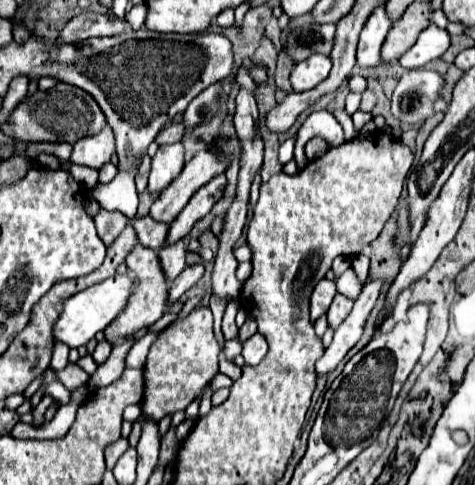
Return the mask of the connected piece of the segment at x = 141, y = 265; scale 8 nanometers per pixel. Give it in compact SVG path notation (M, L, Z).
M137 245L133 247L133 251L125 257L125 263L131 271L135 271L135 277L137 277L137 287L133 291L133 295L129 297L127 301L127 307L119 313L119 317L105 329L105 339L111 343L111 345L117 345L129 337L133 337L139 329L143 327L151 327L157 319L161 319L161 315L165 313L165 307L167 307L167 279L161 271L161 265L159 265L159 257L153 249L149 247L143 247L143 245Z

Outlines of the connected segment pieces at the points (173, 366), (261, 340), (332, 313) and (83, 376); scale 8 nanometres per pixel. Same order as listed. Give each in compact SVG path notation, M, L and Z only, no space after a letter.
M197 307L185 319L177 319L175 323L171 323L151 343L143 369L145 389L141 407L145 415L151 415L151 419L159 423L167 415L185 411L187 405L195 401L201 395L203 387L209 385L209 381L217 375L219 355L221 345L217 343L213 333L213 315L209 307Z
M255 333L253 337L249 337L245 343L243 343L243 359L245 359L245 365L257 365L267 353L267 341L261 333Z
M337 293L337 297L335 297L333 303L331 303L331 309L329 309L329 313L327 313L329 327L331 327L331 329L337 329L337 327L345 321L345 317L351 313L351 307L353 307L353 301L347 299L347 297L343 297L341 293Z
M75 363L75 365L67 365L65 369L61 371L55 371L55 377L69 389L69 391L75 391L83 385L89 383L89 375Z

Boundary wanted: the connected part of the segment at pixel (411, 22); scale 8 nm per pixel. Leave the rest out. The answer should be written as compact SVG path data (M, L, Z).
M411 3L403 17L393 23L381 49L383 63L397 61L415 41L417 35L431 23L431 3Z

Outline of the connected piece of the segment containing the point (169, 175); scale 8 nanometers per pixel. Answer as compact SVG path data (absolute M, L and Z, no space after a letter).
M183 143L161 145L151 161L151 175L149 175L149 191L159 193L163 191L181 171L183 171Z

